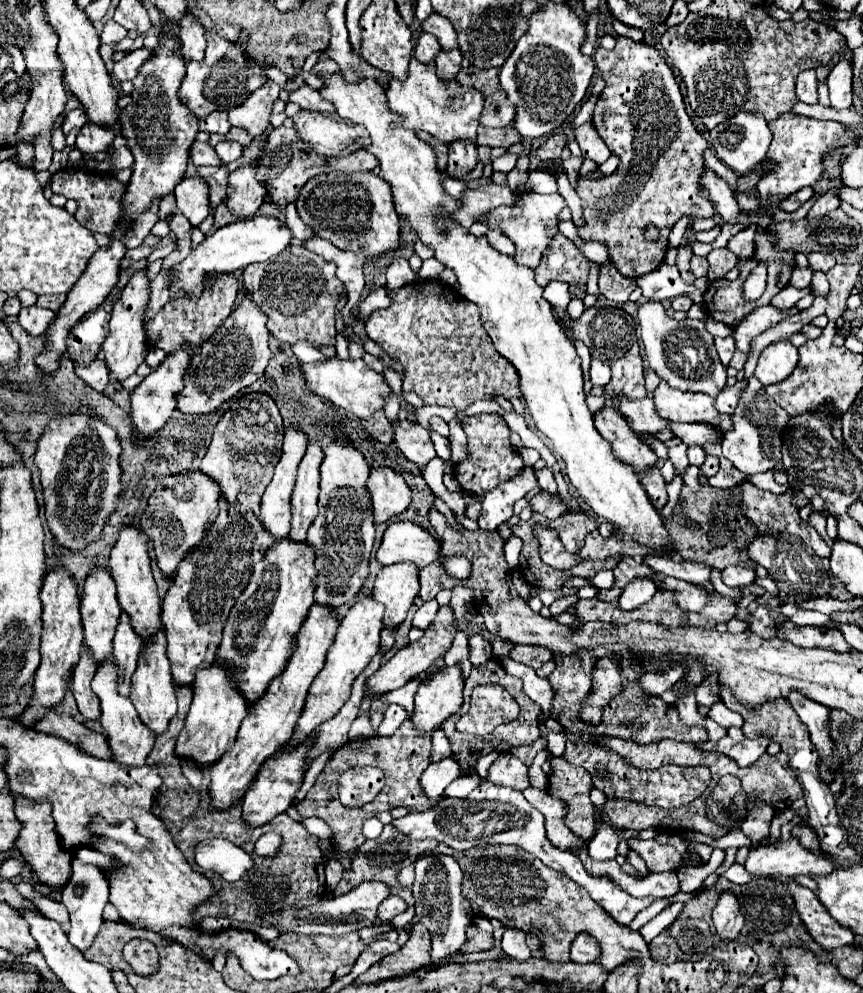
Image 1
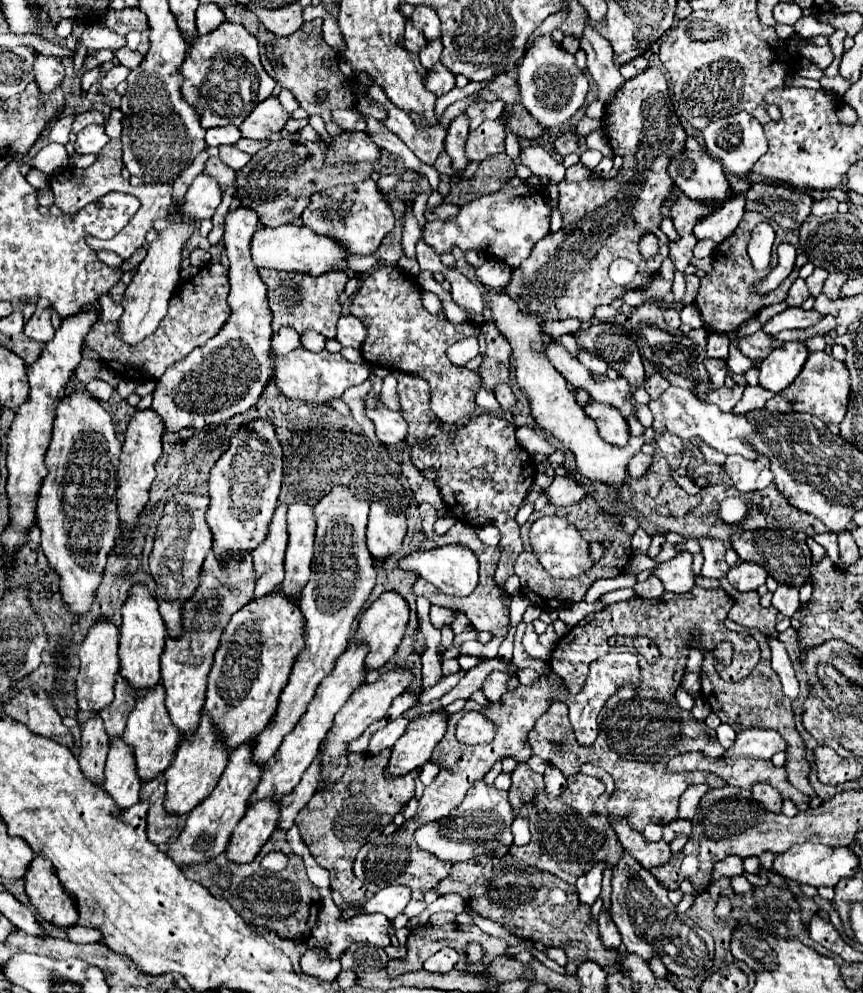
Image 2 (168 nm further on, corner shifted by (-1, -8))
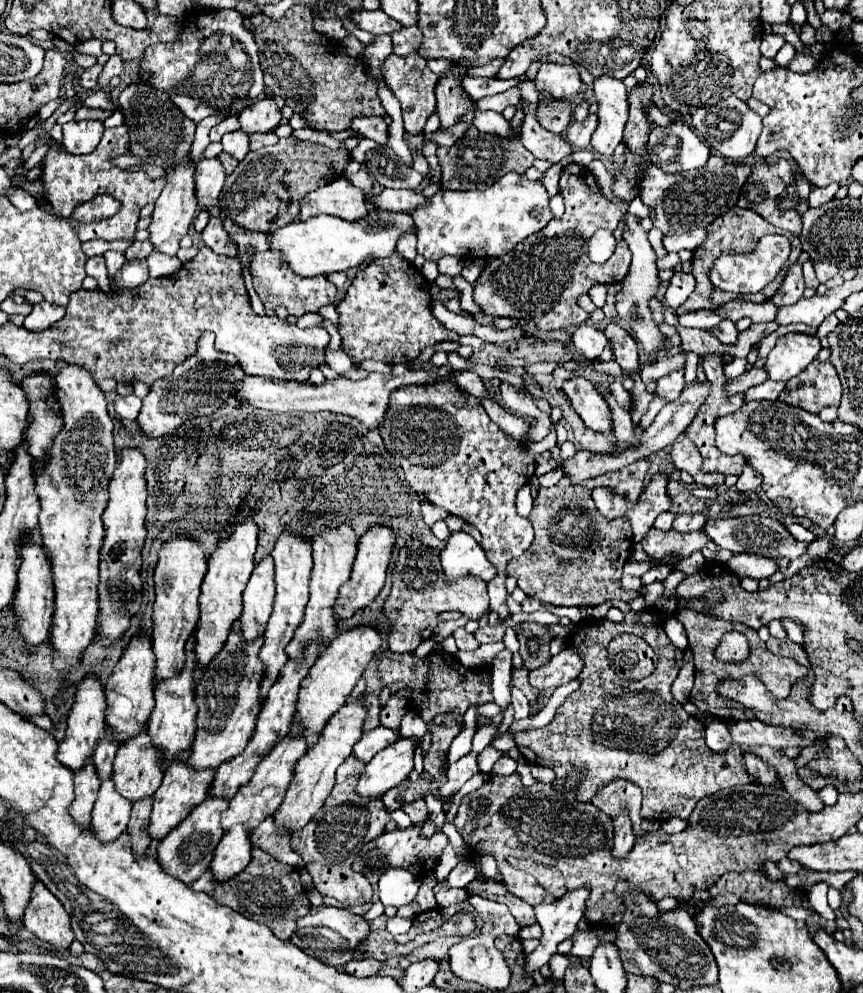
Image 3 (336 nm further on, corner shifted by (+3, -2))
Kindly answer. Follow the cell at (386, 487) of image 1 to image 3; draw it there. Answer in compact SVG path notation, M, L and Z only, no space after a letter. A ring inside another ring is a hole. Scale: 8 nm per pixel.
M381 524L371 526L359 538L359 552L357 552L357 558L355 558L355 564L353 564L351 580L341 586L341 594L339 594L339 600L337 600L337 606L335 606L337 616L341 620L343 618L351 618L355 614L355 610L365 608L365 606L369 606L375 600L375 596L379 594L379 590L385 584L385 576L387 576L391 554L393 554L393 546L395 546L393 530L387 528L387 526L381 526Z

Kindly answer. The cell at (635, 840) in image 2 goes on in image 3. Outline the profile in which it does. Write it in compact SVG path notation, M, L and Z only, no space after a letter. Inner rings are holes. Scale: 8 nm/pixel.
M617 780L611 782L609 786L601 788L601 792L591 800L601 812L605 812L611 818L617 818L619 814L627 812L633 824L633 834L635 838L645 836L645 830L641 828L641 816L639 816L639 808L641 808L641 790L637 788L637 784L633 782L625 782L625 780Z

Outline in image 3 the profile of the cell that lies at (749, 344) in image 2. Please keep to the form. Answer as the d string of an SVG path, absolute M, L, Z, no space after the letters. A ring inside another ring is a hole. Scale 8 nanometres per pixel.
M723 320L723 322L713 330L713 334L715 334L715 338L717 338L719 342L723 342L723 344L735 344L735 342L737 342L737 336L739 336L739 330L735 328L733 322Z

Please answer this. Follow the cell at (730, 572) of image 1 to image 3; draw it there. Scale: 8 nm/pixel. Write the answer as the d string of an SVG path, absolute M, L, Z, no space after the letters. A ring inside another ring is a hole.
M737 554L729 562L725 562L729 572L735 574L739 580L743 578L769 578L771 574L777 572L777 562L769 558L761 558L757 554Z

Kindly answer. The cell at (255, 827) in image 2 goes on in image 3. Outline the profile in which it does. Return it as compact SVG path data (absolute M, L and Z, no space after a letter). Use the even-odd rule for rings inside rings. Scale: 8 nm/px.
M237 824L229 828L215 848L215 856L209 866L215 880L225 880L239 874L251 860L251 848L251 832L245 830L245 826Z

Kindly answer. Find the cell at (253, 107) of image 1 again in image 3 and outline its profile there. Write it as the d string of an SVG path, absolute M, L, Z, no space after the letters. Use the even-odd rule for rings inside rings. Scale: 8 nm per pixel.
M263 98L247 106L239 114L239 124L245 134L253 132L269 132L281 122L281 108L275 104L273 98Z

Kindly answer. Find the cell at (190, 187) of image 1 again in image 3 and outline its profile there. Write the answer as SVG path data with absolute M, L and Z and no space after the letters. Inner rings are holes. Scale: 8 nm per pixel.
M203 158L195 166L195 194L199 208L209 210L211 206L217 206L219 192L223 188L225 180L225 168L217 158Z

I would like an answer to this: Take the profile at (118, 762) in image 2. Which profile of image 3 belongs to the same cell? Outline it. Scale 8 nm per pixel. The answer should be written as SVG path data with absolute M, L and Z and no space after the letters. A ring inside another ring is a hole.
M111 778L103 780L91 820L91 828L97 838L103 842L111 842L113 838L117 838L127 828L129 812L131 802L117 792L115 782Z

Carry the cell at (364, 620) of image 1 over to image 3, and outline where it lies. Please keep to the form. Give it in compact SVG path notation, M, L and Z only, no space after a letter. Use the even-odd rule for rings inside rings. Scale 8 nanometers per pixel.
M285 736L283 740L279 740L275 744L275 748L263 756L263 760L259 762L253 778L243 784L237 794L231 798L231 804L227 808L227 812L221 814L221 824L223 824L223 830L229 830L233 824L243 824L247 830L255 830L263 820L265 816L273 814L279 804L283 802L283 796L285 796L285 790L293 778L293 770L295 770L295 764L297 760L305 754L307 750L307 740L301 738L301 736Z

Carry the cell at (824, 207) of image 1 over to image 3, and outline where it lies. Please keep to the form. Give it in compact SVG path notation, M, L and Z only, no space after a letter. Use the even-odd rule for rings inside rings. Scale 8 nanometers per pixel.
M829 184L825 188L813 188L807 202L809 202L809 206L821 206L821 204L833 200L837 190L839 190L839 184Z

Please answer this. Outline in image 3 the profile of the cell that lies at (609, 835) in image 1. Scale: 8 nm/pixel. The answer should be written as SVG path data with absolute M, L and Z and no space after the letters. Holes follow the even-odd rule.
M587 886L575 888L571 892L565 892L563 898L551 902L551 904L539 904L535 906L537 922L543 928L543 936L539 940L539 946L535 952L531 952L525 960L525 974L533 976L541 966L549 962L549 958L555 954L557 944L565 938L571 938L577 930L577 922L585 914L585 900L589 898Z

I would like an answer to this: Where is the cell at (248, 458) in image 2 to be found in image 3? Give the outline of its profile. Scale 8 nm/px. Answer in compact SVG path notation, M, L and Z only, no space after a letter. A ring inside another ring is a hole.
M247 510L247 516L243 516L243 520L233 522L231 524L231 534L225 540L219 540L215 544L215 550L209 556L209 570L203 578L201 584L201 618L199 618L199 626L195 632L195 652L197 652L197 660L199 660L199 668L195 670L195 680L199 680L201 670L213 660L213 656L217 654L217 650L221 650L225 638L229 636L231 624L233 620L237 620L241 616L243 610L243 602L241 602L241 594L247 586L249 574L255 566L255 550L257 550L257 534L259 534L259 526L255 524L255 512Z

